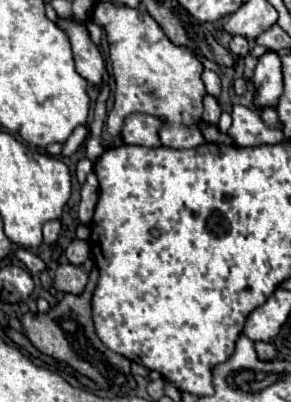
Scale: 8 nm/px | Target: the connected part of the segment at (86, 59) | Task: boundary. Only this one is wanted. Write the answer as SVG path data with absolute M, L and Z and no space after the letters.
M59 20L59 26L67 32L67 36L71 40L77 72L89 82L91 88L101 86L105 64L103 64L103 58L101 58L97 46L91 42L87 30L69 20Z

